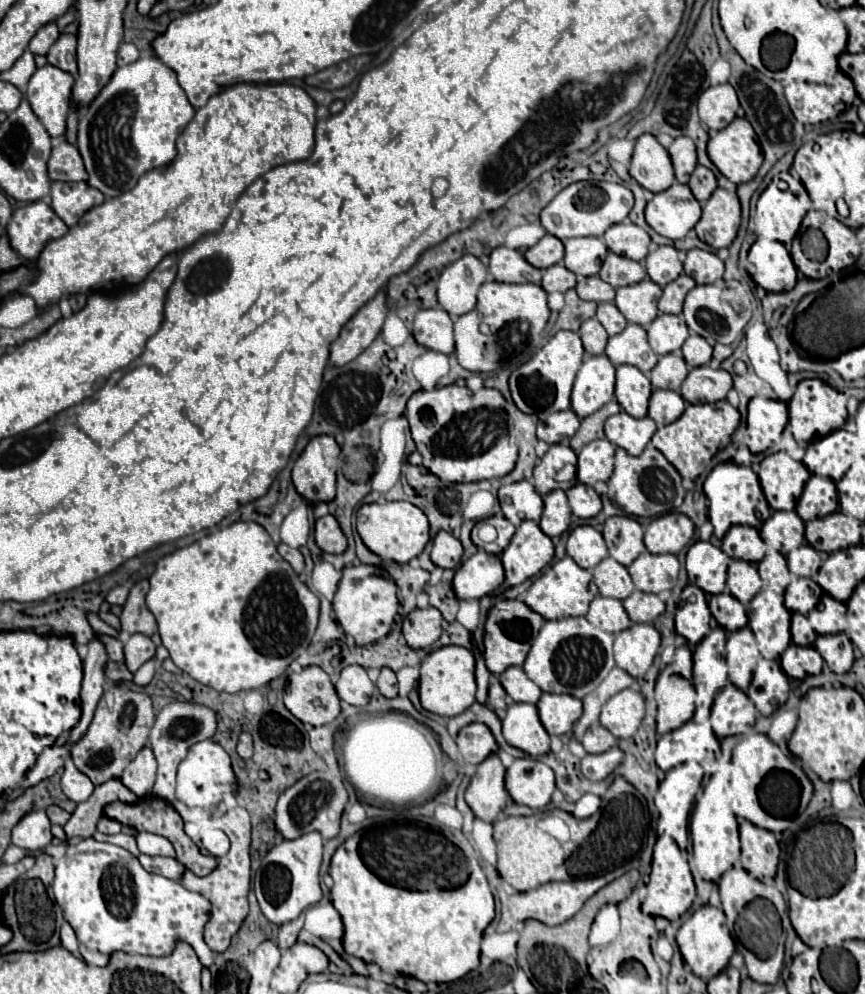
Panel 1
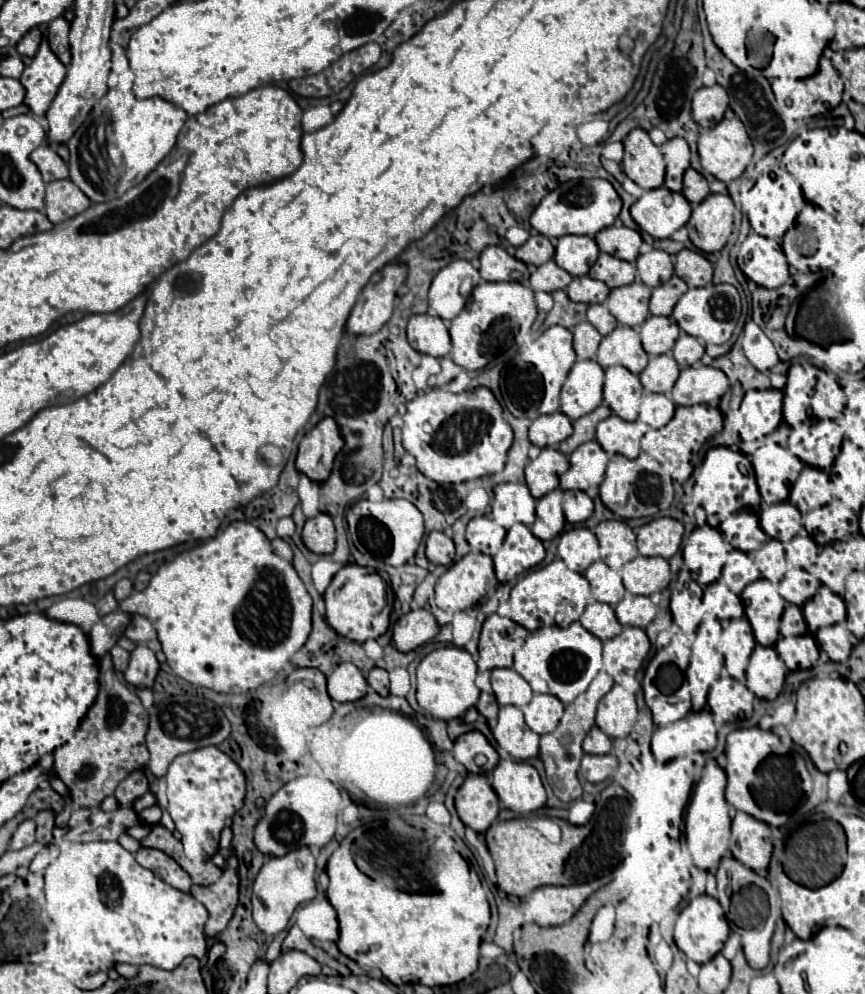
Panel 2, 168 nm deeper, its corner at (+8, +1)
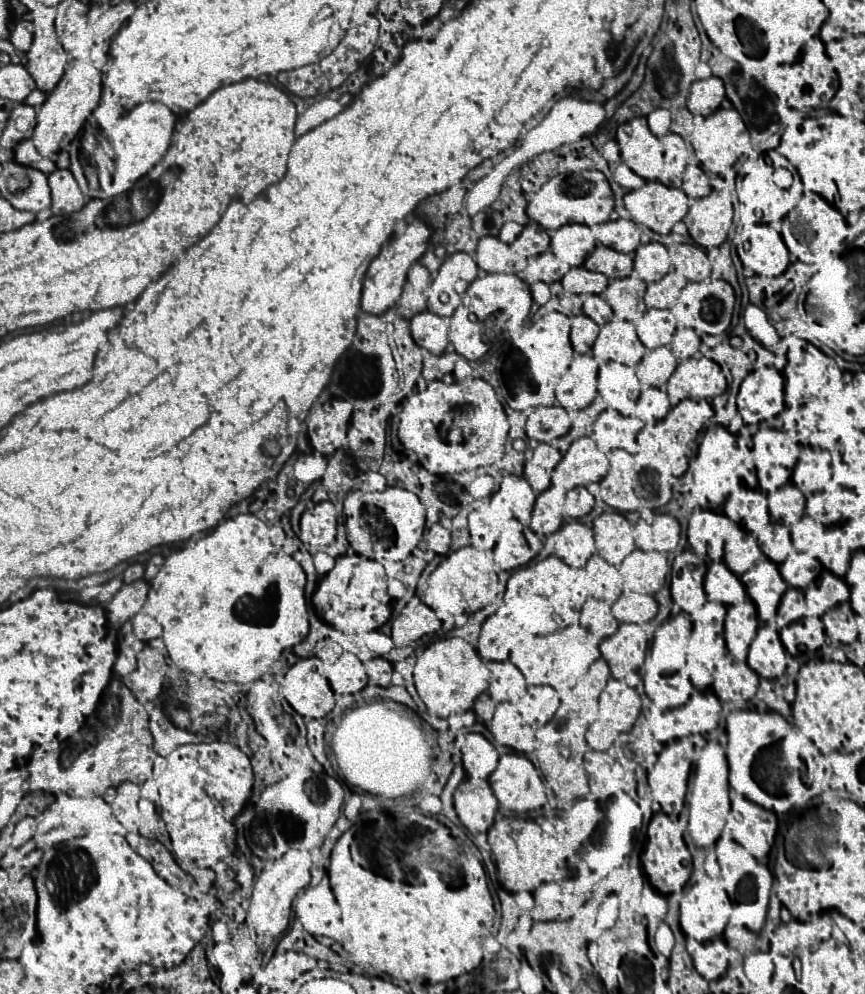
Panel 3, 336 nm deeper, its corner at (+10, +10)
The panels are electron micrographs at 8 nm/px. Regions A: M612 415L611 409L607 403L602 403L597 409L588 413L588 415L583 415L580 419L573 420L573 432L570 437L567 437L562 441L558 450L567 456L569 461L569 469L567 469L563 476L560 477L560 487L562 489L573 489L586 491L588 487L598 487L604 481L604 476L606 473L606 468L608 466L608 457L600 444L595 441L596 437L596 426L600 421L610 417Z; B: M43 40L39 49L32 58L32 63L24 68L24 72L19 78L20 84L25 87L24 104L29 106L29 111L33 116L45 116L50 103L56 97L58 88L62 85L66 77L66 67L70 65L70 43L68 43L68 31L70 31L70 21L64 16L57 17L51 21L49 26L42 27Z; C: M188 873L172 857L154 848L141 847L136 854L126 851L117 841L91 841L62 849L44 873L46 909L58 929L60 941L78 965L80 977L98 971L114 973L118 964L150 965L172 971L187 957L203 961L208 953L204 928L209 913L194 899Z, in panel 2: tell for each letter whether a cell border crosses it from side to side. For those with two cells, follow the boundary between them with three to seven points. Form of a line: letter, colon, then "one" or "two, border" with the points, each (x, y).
A: two, border (594, 440), (588, 440), (580, 444), (567, 456)
B: two, border (49, 26), (49, 48), (63, 65)
C: two, border (135, 854), (135, 860), (139, 864), (151, 870), (160, 879), (174, 888), (189, 894)

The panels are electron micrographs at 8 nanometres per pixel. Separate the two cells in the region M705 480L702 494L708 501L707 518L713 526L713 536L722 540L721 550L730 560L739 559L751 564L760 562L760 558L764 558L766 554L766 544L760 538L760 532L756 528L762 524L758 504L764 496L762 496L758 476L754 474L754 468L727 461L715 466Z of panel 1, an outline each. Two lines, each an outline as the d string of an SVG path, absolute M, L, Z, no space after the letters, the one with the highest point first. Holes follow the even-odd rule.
M732 461L720 463L712 469L703 483L702 494L705 495L708 505L708 519L713 526L713 536L723 540L730 528L736 525L758 528L762 524L758 504L764 498L762 488L758 482L758 476L754 474L754 468L736 465Z
M736 525L724 535L721 550L730 558L743 562L760 562L766 554L766 544L760 538L760 532L751 526Z

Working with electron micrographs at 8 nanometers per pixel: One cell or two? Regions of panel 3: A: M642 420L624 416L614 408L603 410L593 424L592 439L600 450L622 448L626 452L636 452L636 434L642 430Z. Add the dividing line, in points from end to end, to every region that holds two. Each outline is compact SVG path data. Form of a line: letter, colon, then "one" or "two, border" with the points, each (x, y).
A: one

